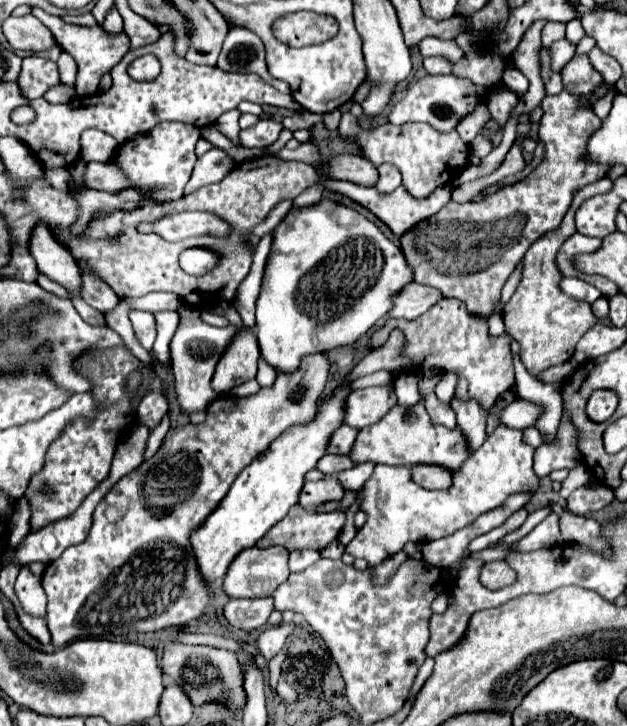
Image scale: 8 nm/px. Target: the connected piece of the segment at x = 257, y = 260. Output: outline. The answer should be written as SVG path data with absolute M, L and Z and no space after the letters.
M270 234L264 236L258 244L258 248L254 250L252 258L252 268L248 272L248 276L244 278L244 282L240 284L236 298L234 298L234 306L238 310L238 314L242 316L242 322L248 328L254 328L254 312L256 312L256 300L260 296L262 285L262 274L264 274L264 264L266 264L266 256L270 252Z

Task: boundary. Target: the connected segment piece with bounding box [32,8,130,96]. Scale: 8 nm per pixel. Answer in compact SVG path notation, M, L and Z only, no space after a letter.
M32 8L32 14L54 34L58 46L68 52L76 64L78 64L78 74L76 74L76 94L78 96L92 96L96 94L98 90L98 84L100 84L100 78L112 68L112 64L120 62L122 56L128 52L130 48L130 38L126 36L126 32L120 32L120 34L112 34L112 32L106 32L102 26L92 26L92 28L86 28L86 26L74 26L74 24L66 24L62 18L58 16L52 16L52 14L46 14L44 10L40 8Z

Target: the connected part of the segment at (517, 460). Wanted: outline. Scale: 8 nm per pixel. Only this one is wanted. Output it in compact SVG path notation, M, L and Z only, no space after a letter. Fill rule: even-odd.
M500 424L494 430L494 434L486 438L486 442L480 446L480 450L472 452L468 456L468 460L456 470L456 474L452 476L452 484L446 490L426 490L426 488L414 484L410 478L410 470L406 466L378 464L374 468L372 480L368 480L368 484L358 494L362 498L362 510L368 514L368 520L358 530L356 538L346 546L346 550L354 558L364 558L366 562L370 562L370 568L376 568L386 558L400 552L404 548L404 544L410 540L424 542L454 534L456 530L472 524L478 516L500 508L510 495L516 492L535 493L539 487L540 479L533 470L532 454L534 454L534 448L526 446L522 442L522 430L512 430L512 428L506 428Z

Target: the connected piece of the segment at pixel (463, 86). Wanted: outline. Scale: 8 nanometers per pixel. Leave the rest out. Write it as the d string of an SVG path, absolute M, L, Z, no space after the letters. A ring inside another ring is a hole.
M450 74L450 76L424 76L408 88L408 94L400 102L396 102L392 106L388 120L396 126L402 126L406 122L426 122L434 130L448 134L448 132L456 130L456 126L460 124L462 118L472 114L482 102L488 102L490 96L498 94L504 88L506 86L502 82L498 82L494 86L478 86L478 84L470 82L468 78L460 78L454 74Z

